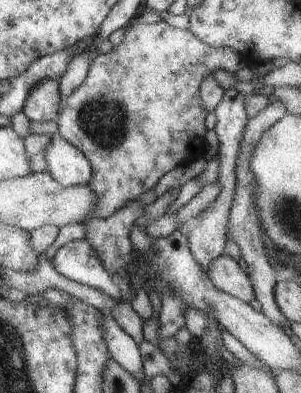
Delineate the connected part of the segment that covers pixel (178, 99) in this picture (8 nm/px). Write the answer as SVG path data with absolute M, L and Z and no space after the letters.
M165 21L131 26L121 44L109 52L99 53L81 86L65 98L60 107L56 135L77 146L91 163L93 176L88 185L99 194L93 217L105 219L143 192L152 190L159 179L177 165L186 164L204 156L206 147L205 116L201 106L199 87L207 74L217 68L233 73L245 68L241 54L229 47L215 48L205 44L189 29L179 29Z

